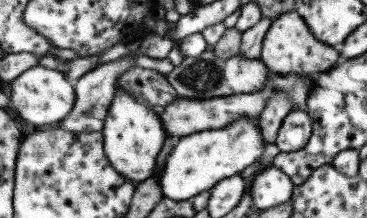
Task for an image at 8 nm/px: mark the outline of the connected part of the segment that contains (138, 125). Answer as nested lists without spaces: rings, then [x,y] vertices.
[[[116,87],[116,89],[113,104],[110,106],[101,131],[104,138],[103,150],[110,165],[122,177],[137,184],[153,175],[166,135],[162,129],[159,108],[154,105],[148,107],[123,87]]]

